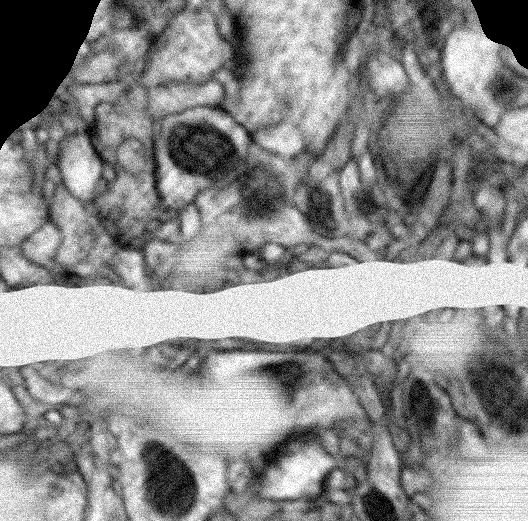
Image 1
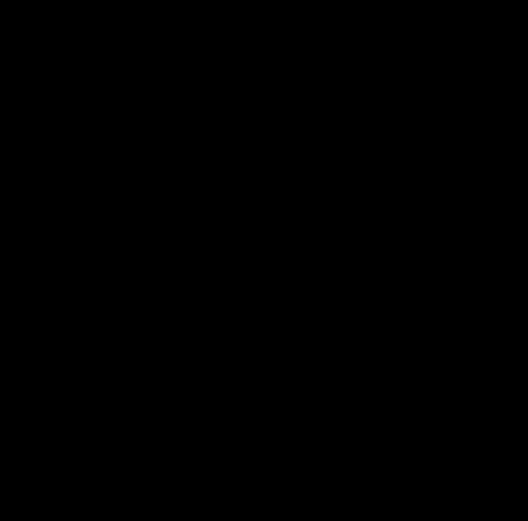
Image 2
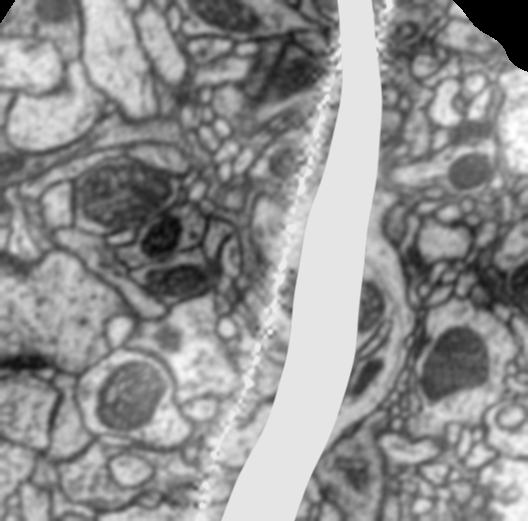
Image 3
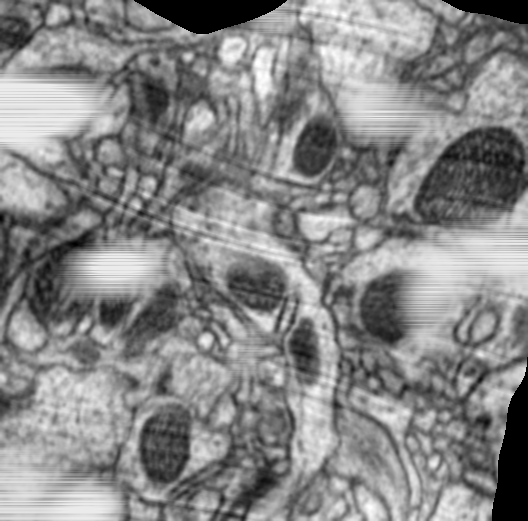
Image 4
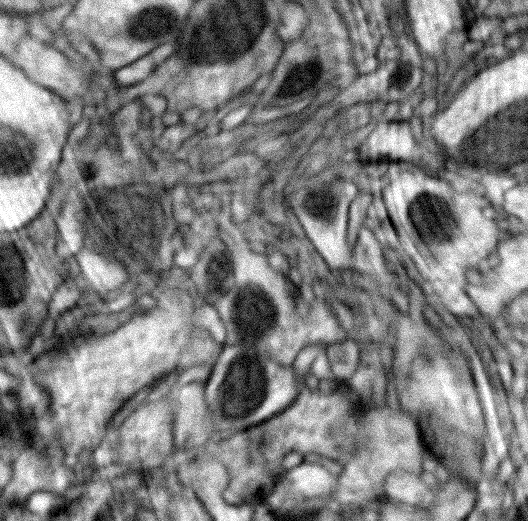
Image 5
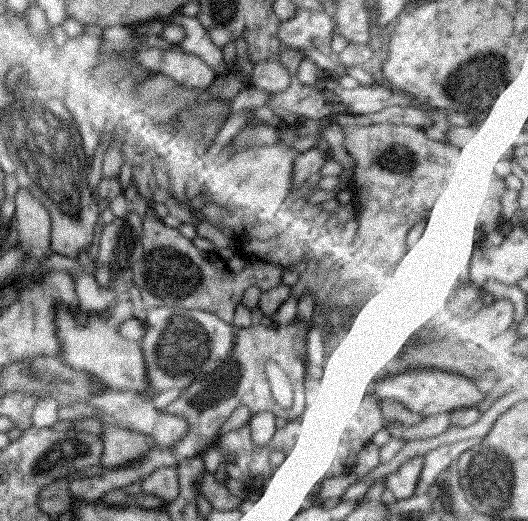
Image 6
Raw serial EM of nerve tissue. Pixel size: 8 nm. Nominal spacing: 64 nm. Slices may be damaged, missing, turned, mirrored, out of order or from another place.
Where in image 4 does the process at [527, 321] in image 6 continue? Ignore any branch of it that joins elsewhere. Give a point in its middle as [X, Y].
[424, 420]

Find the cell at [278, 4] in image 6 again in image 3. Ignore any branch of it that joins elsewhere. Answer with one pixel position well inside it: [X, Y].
[305, 83]

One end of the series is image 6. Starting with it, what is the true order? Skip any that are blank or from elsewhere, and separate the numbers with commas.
6, 5, 1, 3, 4

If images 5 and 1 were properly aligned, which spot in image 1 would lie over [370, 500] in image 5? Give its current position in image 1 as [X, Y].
[48, 208]

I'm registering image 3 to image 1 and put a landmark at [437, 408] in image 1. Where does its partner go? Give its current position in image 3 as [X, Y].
[295, 144]

